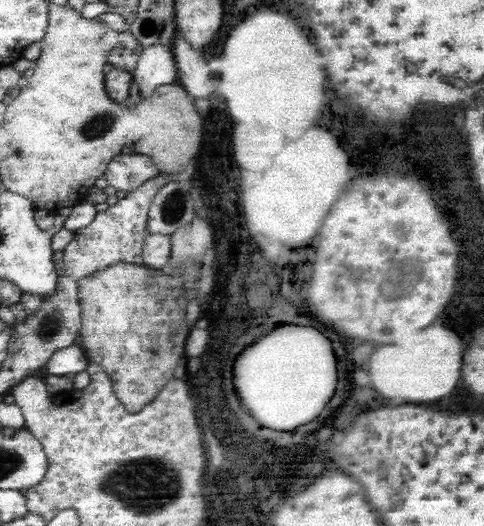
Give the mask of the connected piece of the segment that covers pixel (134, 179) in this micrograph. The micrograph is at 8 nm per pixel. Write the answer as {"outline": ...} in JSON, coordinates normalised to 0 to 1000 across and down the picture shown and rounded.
{"outline":[[[279,285],[267,293],[252,289],[236,295],[211,335],[221,342],[221,350],[240,361],[277,363],[289,356],[302,340],[326,329],[329,321],[312,298],[281,291]]]}

